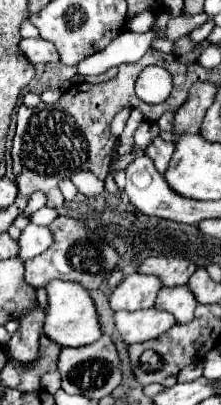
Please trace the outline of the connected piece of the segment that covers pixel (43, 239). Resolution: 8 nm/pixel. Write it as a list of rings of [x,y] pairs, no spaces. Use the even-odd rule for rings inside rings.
[[[29,223],[21,237],[19,237],[19,257],[23,261],[27,259],[33,259],[37,257],[39,253],[43,253],[45,249],[49,249],[53,243],[53,233],[49,227],[45,225],[35,225],[35,223]]]

